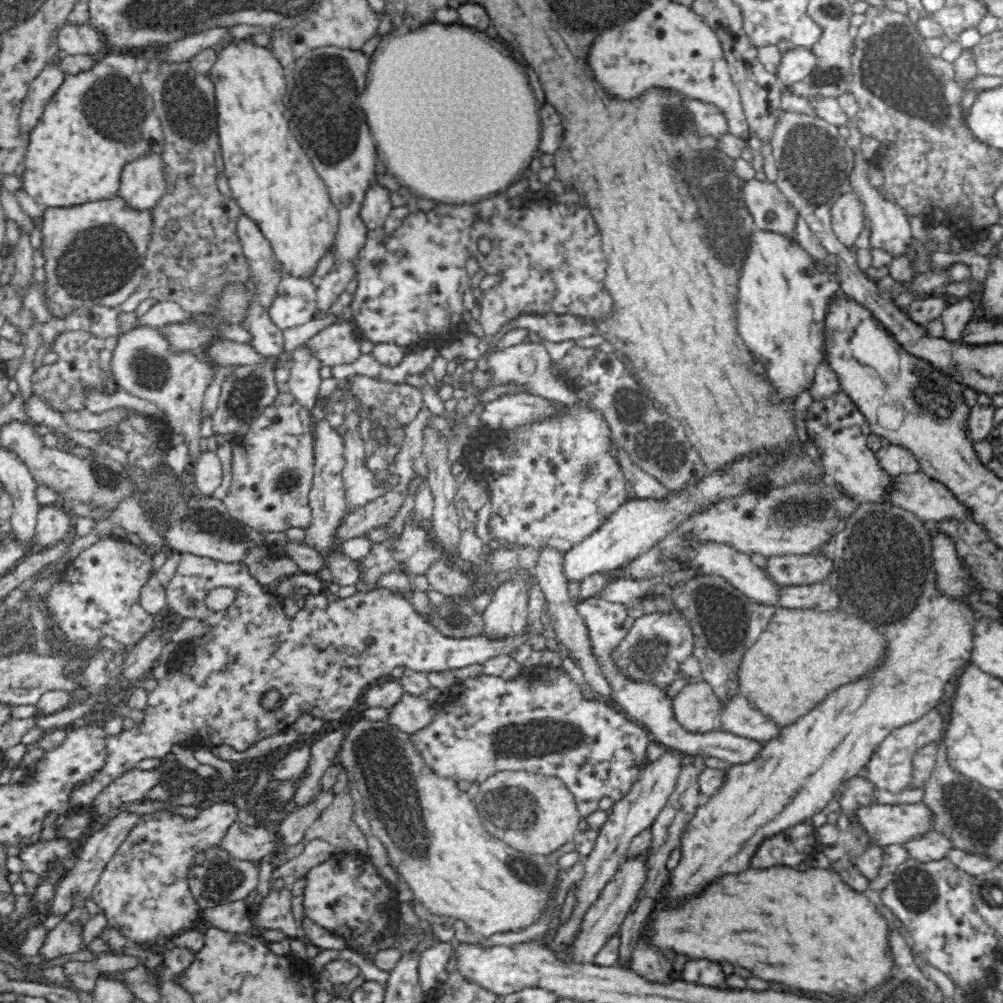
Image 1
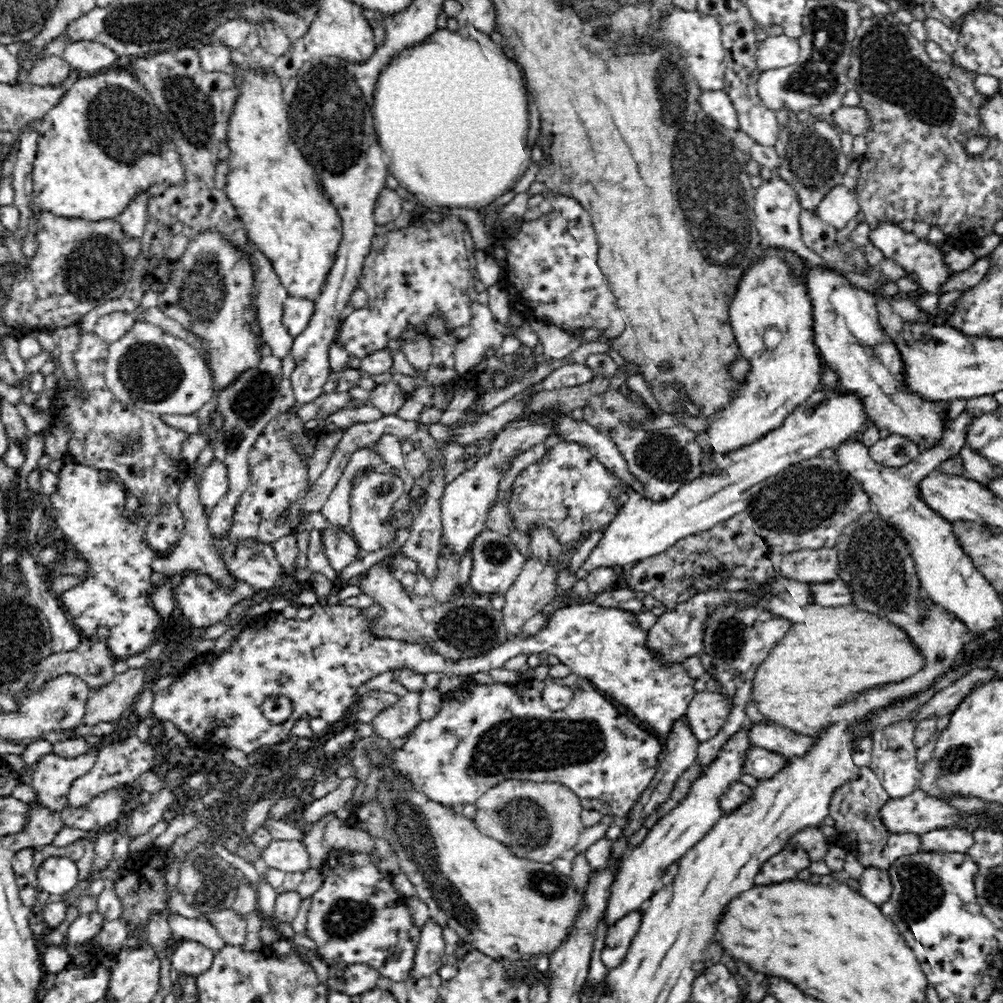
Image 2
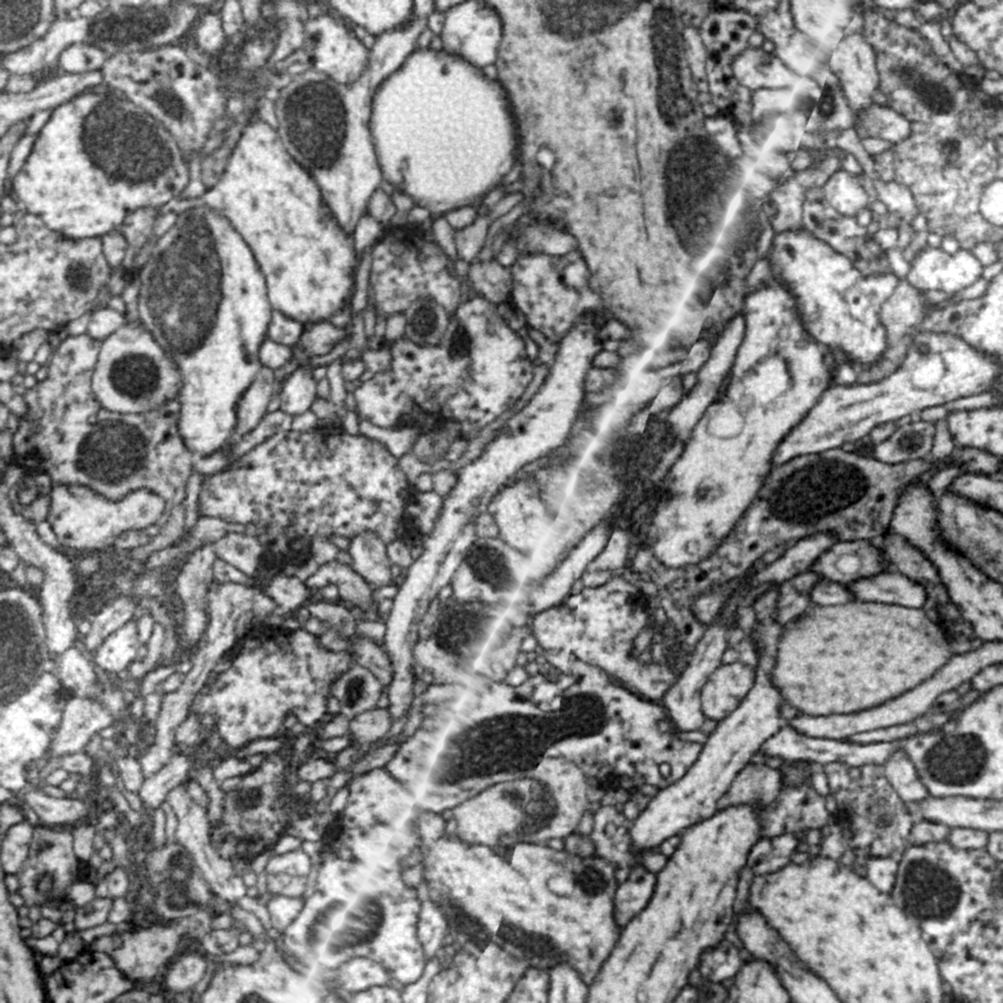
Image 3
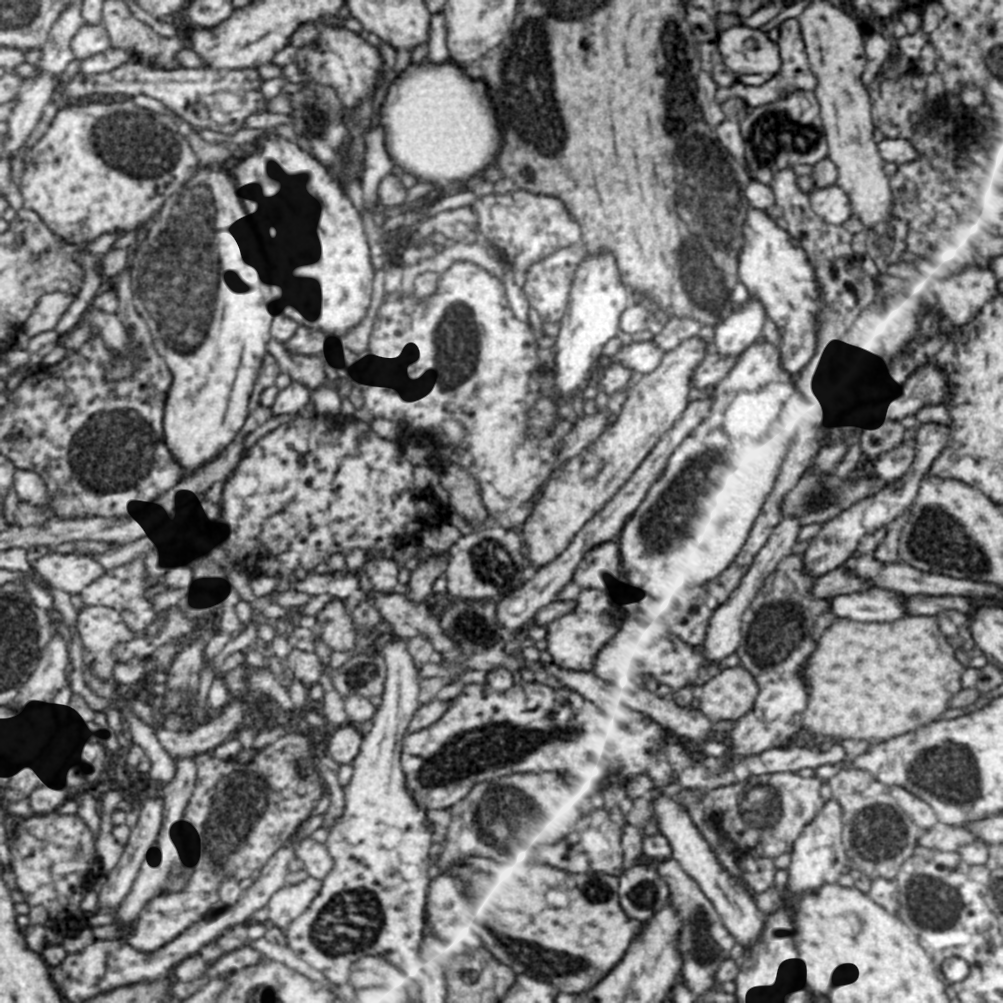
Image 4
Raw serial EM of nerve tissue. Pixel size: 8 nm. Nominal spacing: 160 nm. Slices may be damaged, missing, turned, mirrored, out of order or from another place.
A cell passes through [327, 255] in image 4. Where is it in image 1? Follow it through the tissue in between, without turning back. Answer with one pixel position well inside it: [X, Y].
[276, 184]

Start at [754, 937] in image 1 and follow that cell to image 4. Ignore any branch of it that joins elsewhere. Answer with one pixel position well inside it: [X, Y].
[882, 983]

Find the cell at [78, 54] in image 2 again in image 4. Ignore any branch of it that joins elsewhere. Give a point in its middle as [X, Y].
[91, 40]

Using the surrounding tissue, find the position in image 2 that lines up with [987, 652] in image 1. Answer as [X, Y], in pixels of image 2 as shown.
[983, 644]

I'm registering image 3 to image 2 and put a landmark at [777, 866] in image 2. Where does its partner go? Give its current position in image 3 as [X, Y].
[779, 843]

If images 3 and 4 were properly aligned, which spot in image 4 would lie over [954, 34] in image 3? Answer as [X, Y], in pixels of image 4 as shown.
[944, 55]

